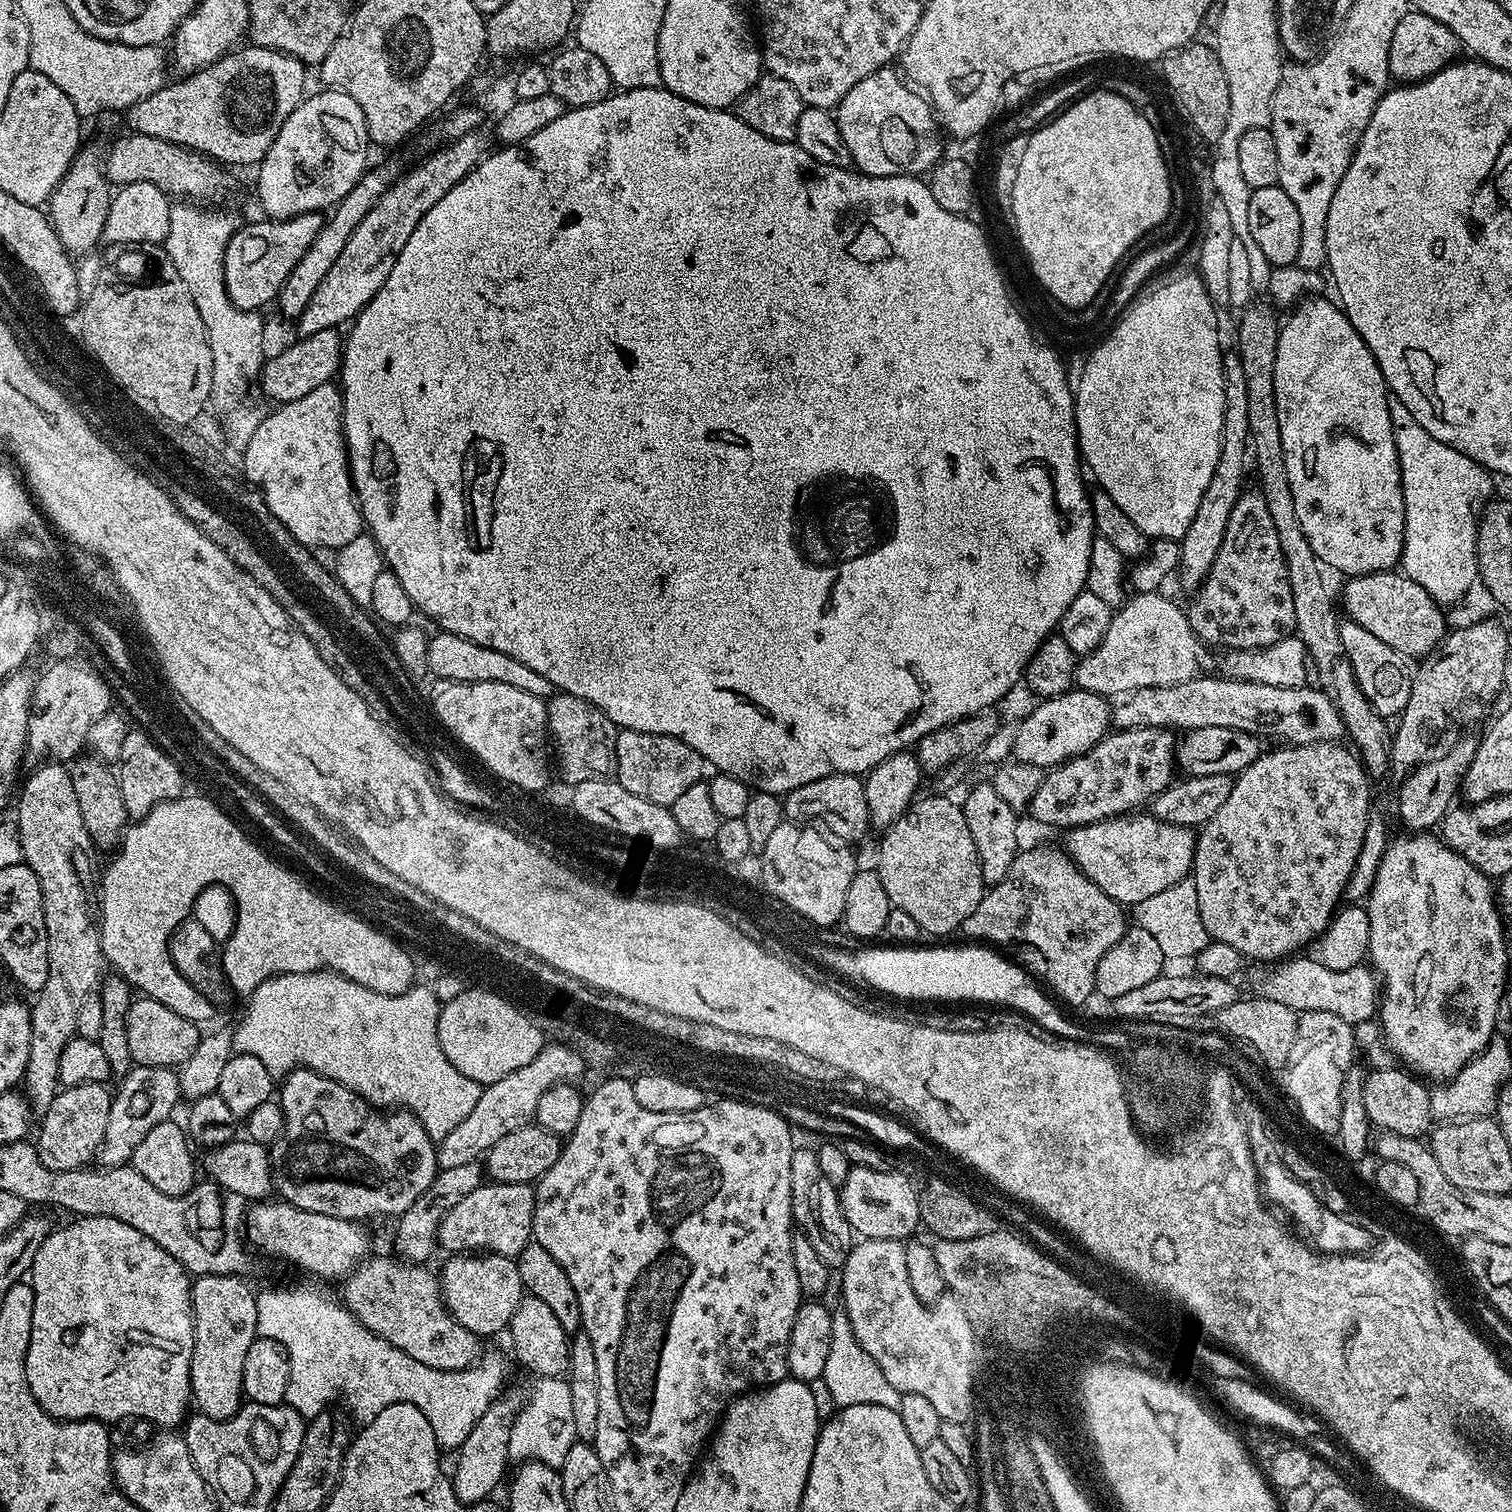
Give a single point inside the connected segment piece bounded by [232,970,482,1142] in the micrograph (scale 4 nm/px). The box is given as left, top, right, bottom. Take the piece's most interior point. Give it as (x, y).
(385, 1048)

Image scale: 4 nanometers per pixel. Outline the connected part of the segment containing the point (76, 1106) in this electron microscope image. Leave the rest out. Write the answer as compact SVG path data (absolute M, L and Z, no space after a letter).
M79 1084L78 1086L74 1086L73 1088L61 1087L59 1091L56 1093L56 1097L54 1098L54 1102L50 1102L50 1106L46 1109L42 1114L41 1122L38 1124L38 1132L40 1128L40 1137L34 1140L36 1145L36 1153L38 1154L38 1158L42 1158L42 1166L46 1166L50 1170L54 1170L55 1172L61 1172L62 1170L74 1170L75 1168L83 1168L85 1166L91 1165L93 1163L94 1157L100 1151L100 1144L104 1140L104 1135L106 1134L106 1121L110 1118L110 1106L112 1105L113 1093L111 1091L107 1092L107 1087L104 1084Z

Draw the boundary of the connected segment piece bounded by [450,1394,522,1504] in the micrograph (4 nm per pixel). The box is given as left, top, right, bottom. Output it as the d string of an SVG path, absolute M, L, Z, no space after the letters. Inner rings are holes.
M501 1395L494 1400L492 1405L480 1415L478 1422L466 1434L466 1438L460 1443L456 1456L456 1469L451 1469L450 1479L454 1486L454 1494L464 1504L480 1504L489 1499L492 1491L500 1484L504 1471L510 1465L510 1434L512 1427L520 1414L522 1400L516 1396Z

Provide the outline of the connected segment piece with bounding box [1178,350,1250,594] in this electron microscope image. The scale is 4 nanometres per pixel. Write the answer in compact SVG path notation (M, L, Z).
M1232 350L1224 352L1224 393L1226 394L1226 410L1222 410L1222 438L1218 466L1214 466L1214 474L1206 491L1202 493L1202 502L1198 502L1198 510L1194 519L1186 529L1186 534L1178 542L1180 545L1180 563L1178 577L1180 584L1188 591L1195 593L1206 578L1210 566L1214 566L1214 554L1218 554L1218 546L1222 546L1222 538L1226 538L1226 522L1230 522L1230 510L1238 502L1241 492L1245 491L1244 467L1250 464L1250 441L1248 431L1249 410L1247 408L1246 377L1242 370L1242 362Z

